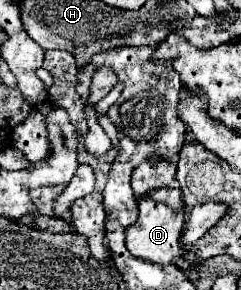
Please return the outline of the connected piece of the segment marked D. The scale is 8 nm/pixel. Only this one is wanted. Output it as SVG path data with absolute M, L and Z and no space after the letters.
M141 200L137 220L125 230L127 250L141 260L149 260L163 266L173 264L183 254L179 246L181 224L183 224L183 216L179 216L177 212L171 212L171 208L163 208L163 204L151 204L151 200Z

